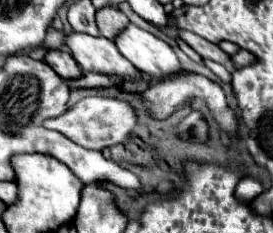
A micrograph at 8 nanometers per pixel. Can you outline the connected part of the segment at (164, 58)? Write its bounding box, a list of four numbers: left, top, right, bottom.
[116,23,180,77]

